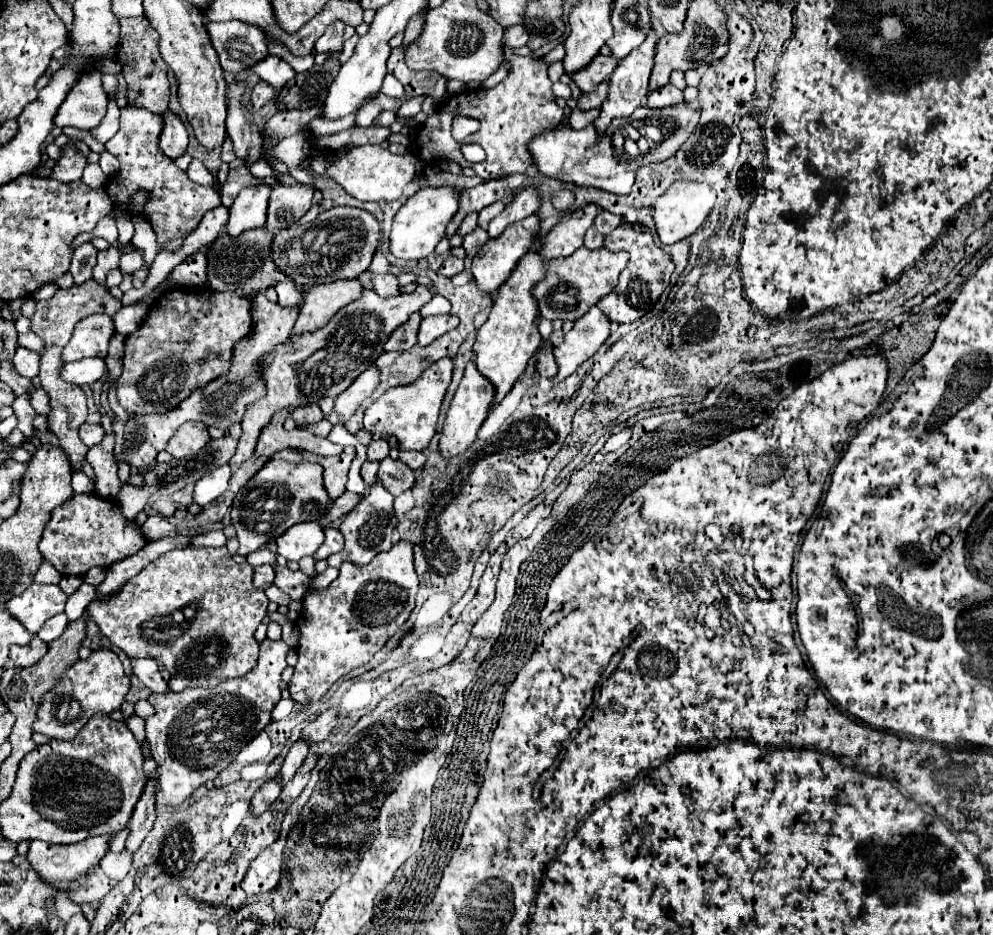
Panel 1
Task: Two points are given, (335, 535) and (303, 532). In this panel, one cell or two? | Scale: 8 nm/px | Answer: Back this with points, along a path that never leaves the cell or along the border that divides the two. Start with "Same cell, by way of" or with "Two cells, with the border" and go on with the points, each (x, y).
Two cells, with the border (313, 556), (316, 554), (318, 547), (320, 547), (320, 545), (322, 545), (322, 543), (324, 542), (325, 535), (323, 529)

